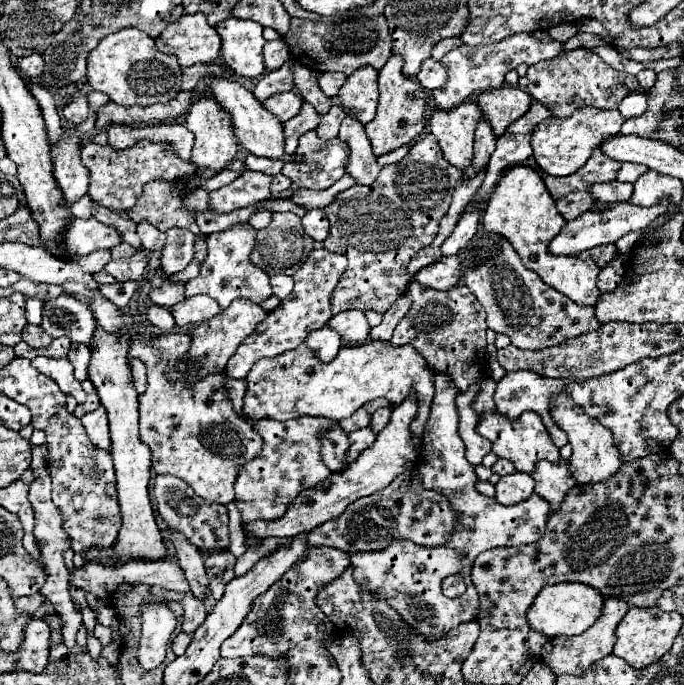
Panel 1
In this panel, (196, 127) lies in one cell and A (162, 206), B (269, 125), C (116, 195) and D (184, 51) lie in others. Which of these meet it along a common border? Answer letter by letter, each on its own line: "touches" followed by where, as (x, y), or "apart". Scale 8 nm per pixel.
A: apart
B: touches (229, 116)
C: touches (196, 165)
D: apart

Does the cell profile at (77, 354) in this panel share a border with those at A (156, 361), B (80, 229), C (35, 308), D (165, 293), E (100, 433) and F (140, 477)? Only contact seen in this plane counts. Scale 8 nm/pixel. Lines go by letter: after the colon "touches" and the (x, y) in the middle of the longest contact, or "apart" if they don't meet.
A: apart
B: apart
C: apart
D: apart
E: apart
F: touches (89, 360)

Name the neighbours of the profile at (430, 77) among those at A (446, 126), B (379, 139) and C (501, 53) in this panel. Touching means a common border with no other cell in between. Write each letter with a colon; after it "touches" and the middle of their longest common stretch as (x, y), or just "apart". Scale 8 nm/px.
A: apart
B: touches (420, 84)
C: touches (446, 78)

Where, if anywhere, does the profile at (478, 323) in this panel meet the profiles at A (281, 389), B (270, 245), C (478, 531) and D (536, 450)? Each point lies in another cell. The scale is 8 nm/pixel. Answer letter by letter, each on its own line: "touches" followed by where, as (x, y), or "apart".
A: touches (417, 352)
B: apart
C: touches (451, 376)
D: touches (486, 410)

